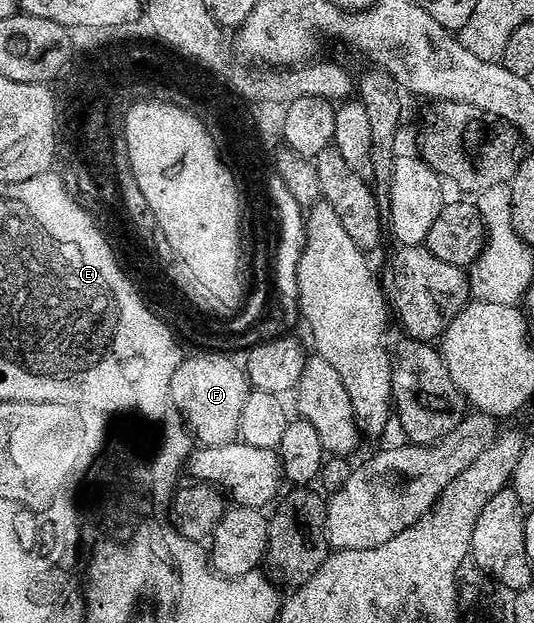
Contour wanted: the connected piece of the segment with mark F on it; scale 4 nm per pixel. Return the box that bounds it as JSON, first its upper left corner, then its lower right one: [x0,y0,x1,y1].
[170,348,247,446]

